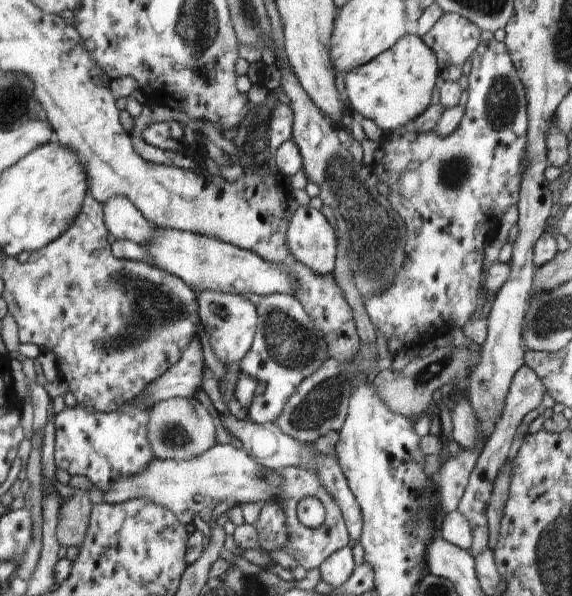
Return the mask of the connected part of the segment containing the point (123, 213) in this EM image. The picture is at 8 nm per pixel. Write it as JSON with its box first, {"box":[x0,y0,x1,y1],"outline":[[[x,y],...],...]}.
{"box":[102,195,156,245],"outline":[[[114,195],[102,204],[103,221],[116,240],[127,240],[142,245],[153,235],[156,226],[122,195]]]}

